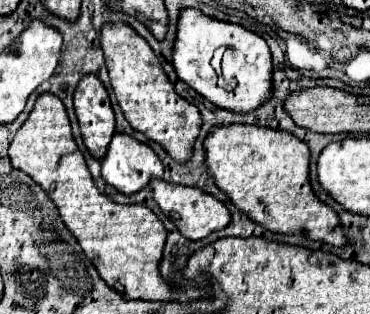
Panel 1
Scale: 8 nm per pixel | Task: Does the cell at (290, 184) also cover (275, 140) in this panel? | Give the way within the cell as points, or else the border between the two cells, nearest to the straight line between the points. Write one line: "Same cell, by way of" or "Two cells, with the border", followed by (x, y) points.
Same cell, by way of (289, 176), (285, 172)

